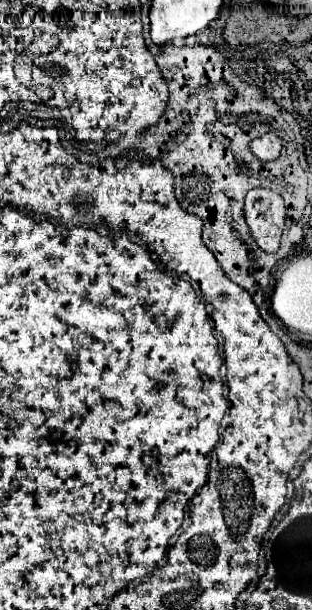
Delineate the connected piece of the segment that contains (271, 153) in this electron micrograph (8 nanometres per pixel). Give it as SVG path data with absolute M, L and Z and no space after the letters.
M262 134L250 142L250 152L258 160L276 160L280 156L282 140L274 134Z

